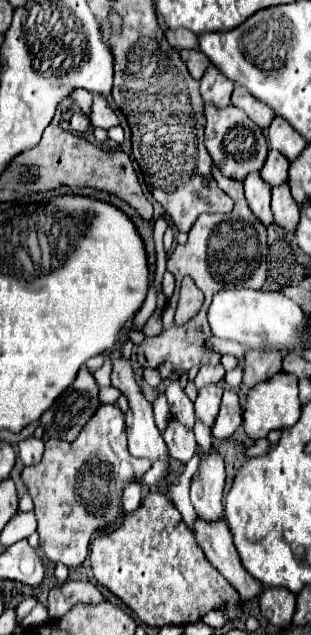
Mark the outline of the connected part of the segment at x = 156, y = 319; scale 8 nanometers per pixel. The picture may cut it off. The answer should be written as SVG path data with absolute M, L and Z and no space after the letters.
M156 308L154 310L154 314L148 318L148 322L144 324L144 326L132 326L132 330L138 330L138 332L142 332L144 336L158 336L162 330L164 330L164 326L162 326L162 322L160 322L160 310Z

